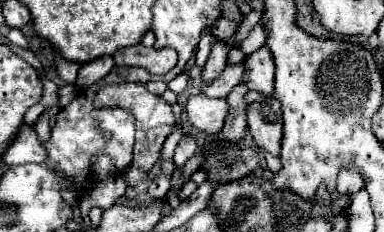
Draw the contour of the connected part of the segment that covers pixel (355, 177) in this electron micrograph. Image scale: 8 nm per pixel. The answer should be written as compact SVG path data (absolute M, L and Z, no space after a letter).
M341 171L337 175L337 193L339 195L353 195L365 187L363 177L357 171Z

